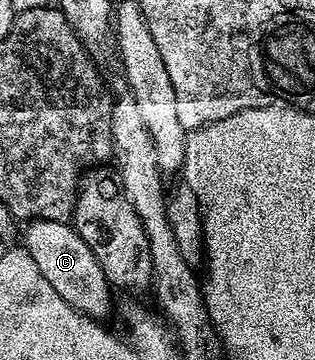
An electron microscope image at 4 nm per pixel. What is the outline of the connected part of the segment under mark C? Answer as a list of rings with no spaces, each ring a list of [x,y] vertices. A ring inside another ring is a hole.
[[[30,221],[29,226],[23,230],[23,248],[31,256],[31,260],[35,260],[35,268],[39,268],[39,272],[43,272],[43,280],[47,280],[47,284],[51,284],[51,288],[55,288],[55,292],[59,292],[59,296],[63,296],[63,300],[67,300],[67,304],[71,304],[71,308],[75,308],[80,314],[86,314],[88,318],[96,318],[105,320],[105,317],[113,310],[113,294],[111,283],[99,260],[95,258],[95,252],[91,252],[91,248],[87,248],[87,244],[79,237],[76,230],[73,229],[69,222],[39,222]]]

